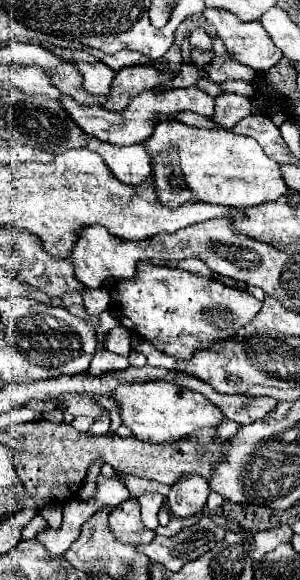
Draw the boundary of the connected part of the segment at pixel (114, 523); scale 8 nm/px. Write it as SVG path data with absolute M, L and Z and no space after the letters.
M128 499L114 507L108 517L108 525L118 543L140 545L154 539L154 531L146 529L140 519L140 505L136 499Z

